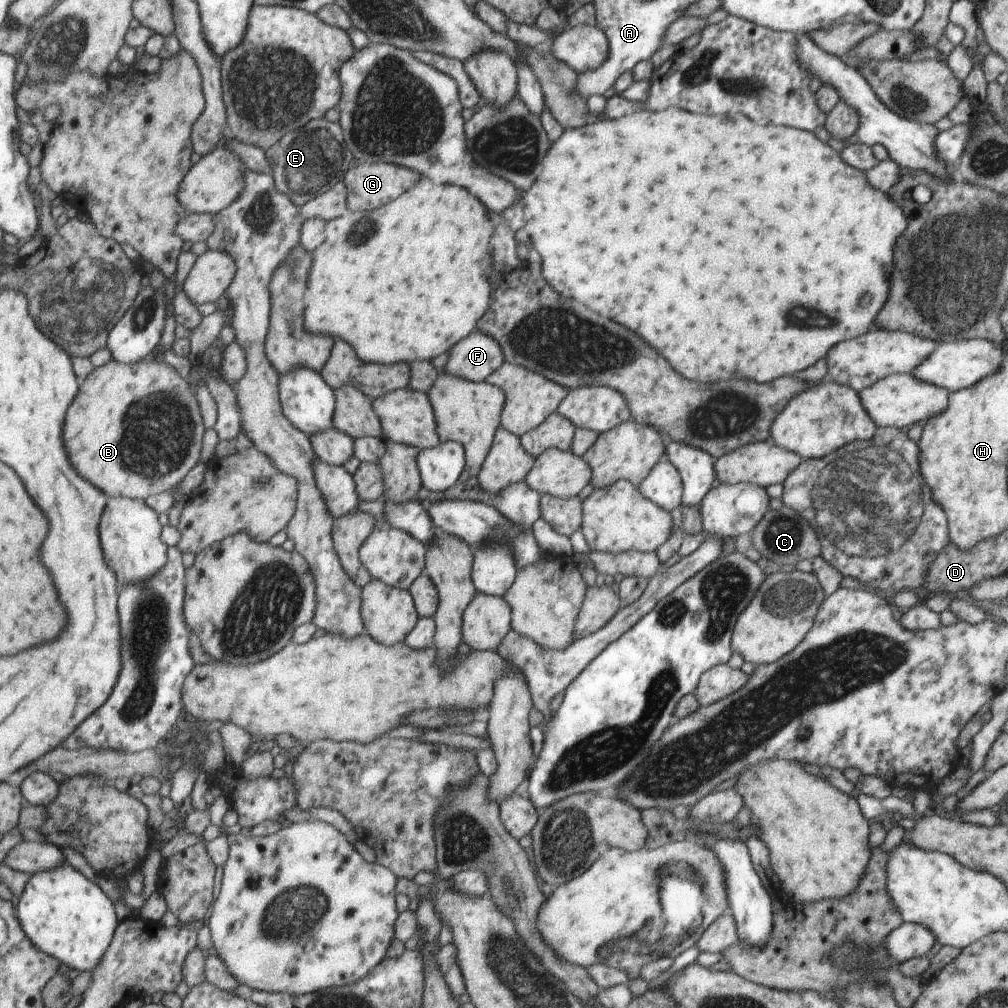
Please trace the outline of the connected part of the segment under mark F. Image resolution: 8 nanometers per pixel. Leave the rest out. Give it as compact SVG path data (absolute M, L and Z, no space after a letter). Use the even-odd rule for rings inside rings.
M473 330L450 348L442 370L454 377L478 383L485 381L504 361L503 349L497 340L485 332Z

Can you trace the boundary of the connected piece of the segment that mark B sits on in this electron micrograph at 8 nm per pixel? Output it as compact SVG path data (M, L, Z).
M151 358L143 359L135 364L121 364L113 360L109 364L97 367L85 379L80 386L80 392L69 407L69 416L65 422L65 446L69 448L69 458L73 460L73 466L77 468L77 472L85 478L91 480L93 486L101 488L107 492L107 496L127 497L135 500L148 500L151 496L156 496L166 491L172 491L174 487L199 464L201 460L201 450L203 450L203 434L205 434L205 424L203 424L203 416L197 404L195 393L191 392L187 378L181 378L181 374L177 374L175 368L171 368L164 361L153 362Z

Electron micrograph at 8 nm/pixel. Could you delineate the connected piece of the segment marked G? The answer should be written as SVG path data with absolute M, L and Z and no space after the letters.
M355 162L346 172L344 181L348 188L349 211L368 211L387 204L408 188L413 187L415 183L419 182L419 174L413 169L405 170L405 167L393 163Z

